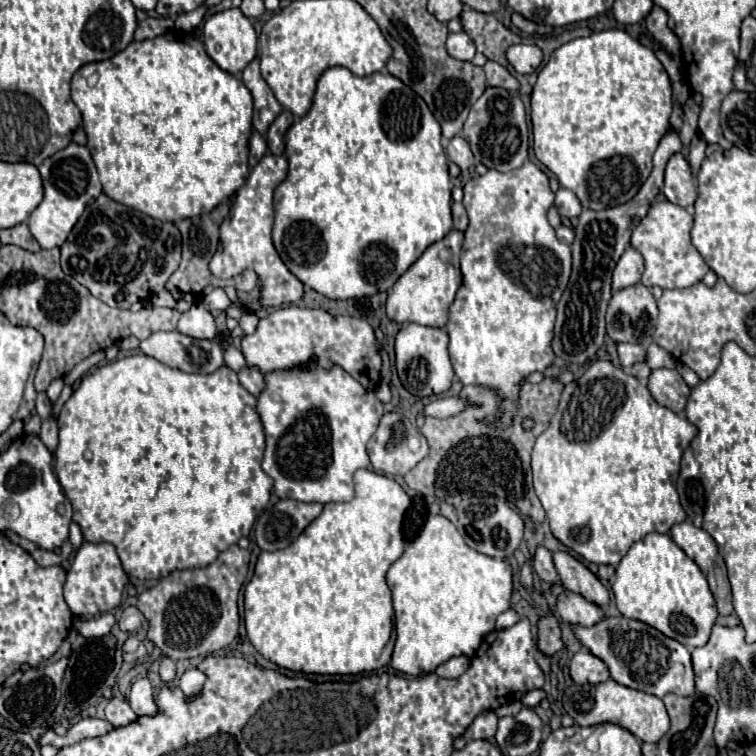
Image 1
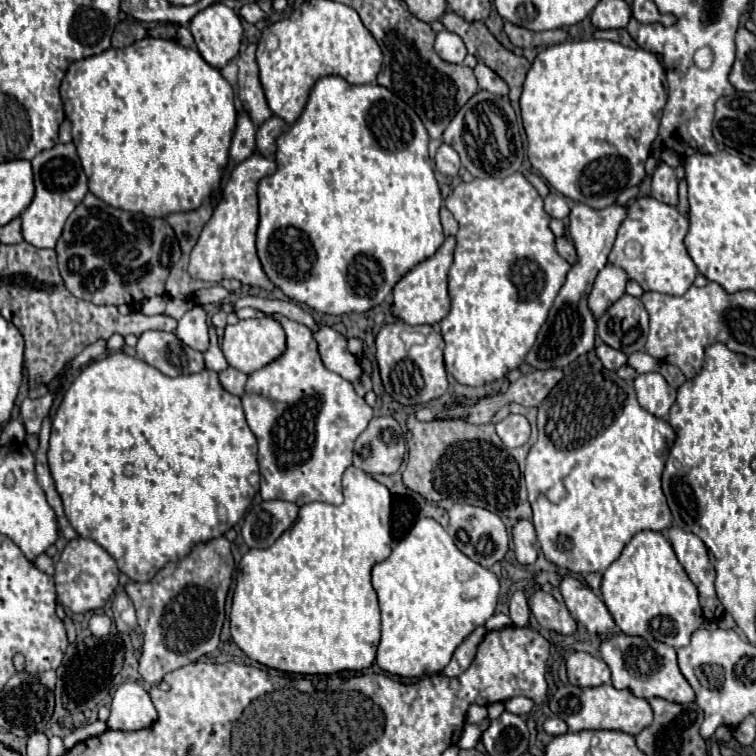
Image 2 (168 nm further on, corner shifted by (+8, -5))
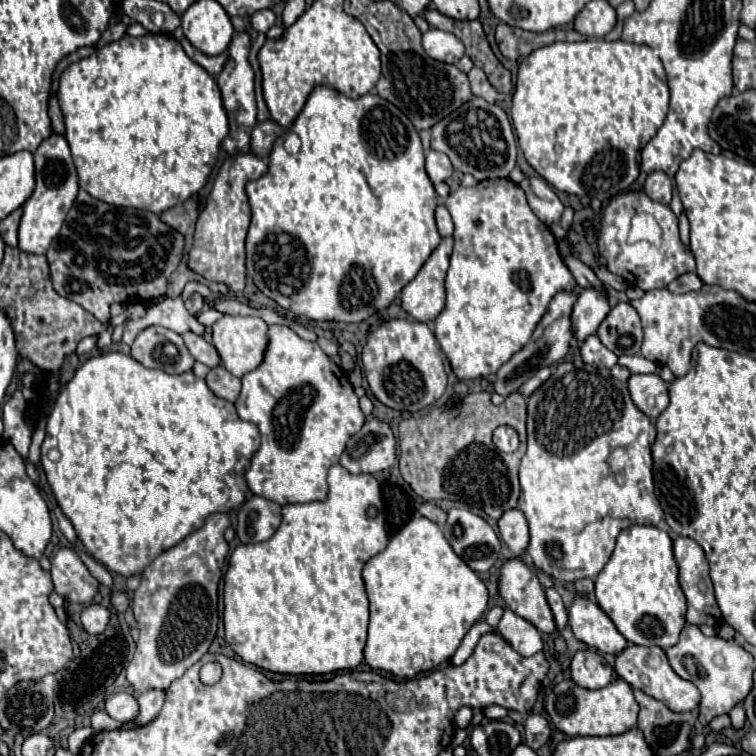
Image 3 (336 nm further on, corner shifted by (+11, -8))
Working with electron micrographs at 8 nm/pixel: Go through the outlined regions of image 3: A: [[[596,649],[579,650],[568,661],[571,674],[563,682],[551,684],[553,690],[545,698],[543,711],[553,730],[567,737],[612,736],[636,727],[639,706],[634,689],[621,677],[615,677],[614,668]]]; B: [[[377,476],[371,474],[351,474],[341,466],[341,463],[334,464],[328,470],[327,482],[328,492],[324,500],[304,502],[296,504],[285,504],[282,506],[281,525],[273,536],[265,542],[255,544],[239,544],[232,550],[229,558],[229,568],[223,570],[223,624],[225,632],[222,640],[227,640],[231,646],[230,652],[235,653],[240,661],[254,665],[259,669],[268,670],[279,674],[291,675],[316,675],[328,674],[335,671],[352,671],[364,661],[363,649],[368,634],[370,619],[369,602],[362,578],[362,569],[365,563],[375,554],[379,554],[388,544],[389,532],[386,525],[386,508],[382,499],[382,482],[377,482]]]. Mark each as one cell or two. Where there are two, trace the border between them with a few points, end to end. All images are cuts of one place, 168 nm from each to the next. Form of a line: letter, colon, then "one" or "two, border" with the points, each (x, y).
A: two, border (568, 677), (588, 689), (603, 687), (615, 678)
B: one

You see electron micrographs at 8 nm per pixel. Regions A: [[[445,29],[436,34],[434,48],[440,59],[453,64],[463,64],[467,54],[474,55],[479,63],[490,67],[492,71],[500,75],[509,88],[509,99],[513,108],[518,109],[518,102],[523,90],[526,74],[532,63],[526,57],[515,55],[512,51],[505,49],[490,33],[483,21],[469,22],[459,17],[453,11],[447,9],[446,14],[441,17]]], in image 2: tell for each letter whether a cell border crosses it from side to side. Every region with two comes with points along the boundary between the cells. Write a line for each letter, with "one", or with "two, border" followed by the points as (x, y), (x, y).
A: two, border (445, 29), (451, 30), (461, 39), (467, 53)

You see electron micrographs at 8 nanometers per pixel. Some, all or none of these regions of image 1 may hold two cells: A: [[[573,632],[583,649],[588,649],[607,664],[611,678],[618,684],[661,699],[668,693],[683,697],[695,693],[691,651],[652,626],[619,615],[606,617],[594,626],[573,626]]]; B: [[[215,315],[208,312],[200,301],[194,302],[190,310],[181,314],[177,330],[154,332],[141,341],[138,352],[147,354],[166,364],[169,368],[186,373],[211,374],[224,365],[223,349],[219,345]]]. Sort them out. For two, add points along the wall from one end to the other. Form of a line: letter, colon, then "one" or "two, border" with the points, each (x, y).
A: one
B: two, border (176, 330), (196, 338), (217, 340)

